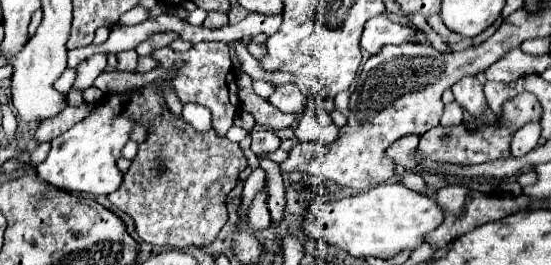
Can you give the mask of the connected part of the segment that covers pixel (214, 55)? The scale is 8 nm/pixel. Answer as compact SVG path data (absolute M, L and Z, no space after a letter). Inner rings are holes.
M206 41L206 43L196 43L190 51L180 53L170 47L156 49L152 57L158 59L160 67L170 69L174 61L184 61L186 65L178 69L178 75L174 79L158 79L154 83L170 83L176 95L180 97L182 103L200 103L212 111L212 127L218 135L226 135L226 131L232 127L234 115L240 109L240 99L238 99L238 87L236 87L236 77L232 73L232 63L228 55L228 45L226 43L216 43L216 41Z

